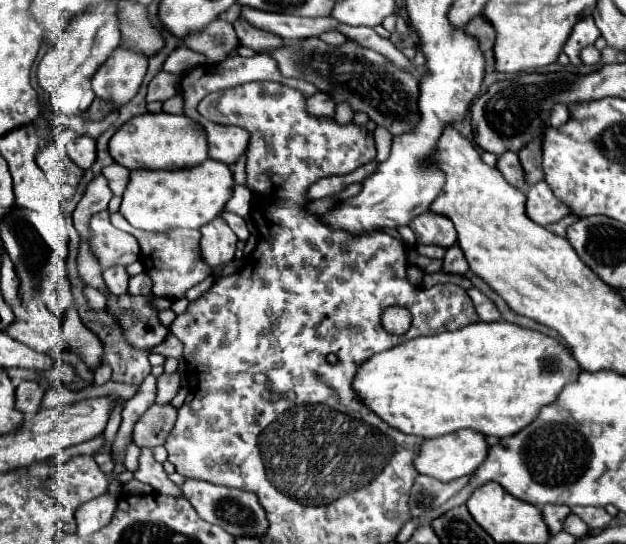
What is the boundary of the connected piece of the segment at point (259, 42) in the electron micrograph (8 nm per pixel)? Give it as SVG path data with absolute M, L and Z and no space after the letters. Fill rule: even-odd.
M237 18L233 26L235 26L235 34L237 34L241 46L247 44L247 48L253 48L255 52L271 50L271 48L277 48L283 44L283 40L279 36L273 36L269 32L261 32L261 30L253 28L249 22L245 22L243 18Z

